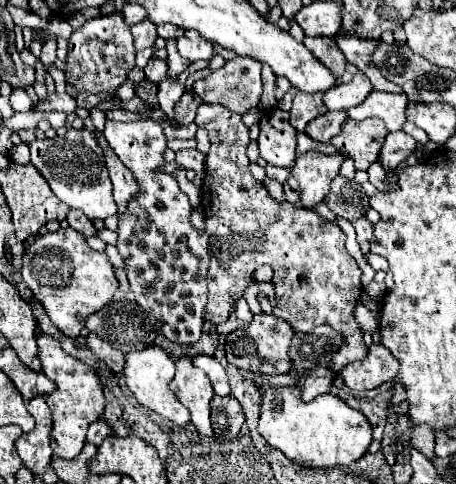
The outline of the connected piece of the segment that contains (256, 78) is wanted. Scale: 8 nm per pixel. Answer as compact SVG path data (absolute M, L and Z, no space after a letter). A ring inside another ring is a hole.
M235 56L233 60L227 60L219 70L213 70L209 76L197 80L191 90L203 100L221 104L237 114L245 114L247 110L255 108L259 104L263 86L261 86L261 62L249 58L249 56ZM233 72L233 74L231 74Z

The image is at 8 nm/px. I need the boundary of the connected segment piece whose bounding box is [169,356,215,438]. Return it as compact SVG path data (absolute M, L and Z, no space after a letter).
M183 356L175 362L175 378L171 380L169 388L181 400L181 404L189 408L191 422L199 430L199 434L211 438L213 430L209 422L209 404L215 392L211 388L211 382L207 380L207 374L199 372L199 368L191 364L189 356Z

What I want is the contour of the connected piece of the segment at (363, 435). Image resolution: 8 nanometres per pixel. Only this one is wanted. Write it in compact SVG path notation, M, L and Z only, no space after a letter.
M259 388L261 412L257 432L273 446L283 452L289 460L305 468L327 468L337 464L351 464L359 460L371 444L371 426L367 418L347 406L335 394L317 396L313 402L303 402L299 388Z

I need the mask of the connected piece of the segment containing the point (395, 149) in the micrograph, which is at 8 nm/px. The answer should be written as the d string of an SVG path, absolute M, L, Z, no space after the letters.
M405 132L387 134L383 148L379 152L379 162L385 170L393 170L399 162L403 162L415 150L415 140Z

